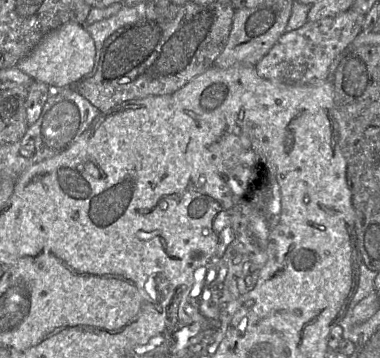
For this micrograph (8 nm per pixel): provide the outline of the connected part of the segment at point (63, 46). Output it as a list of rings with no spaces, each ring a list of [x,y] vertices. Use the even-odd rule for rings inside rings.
[[[68,22],[59,28],[46,34],[34,50],[25,58],[20,59],[17,68],[34,79],[34,81],[42,82],[49,86],[50,93],[54,89],[64,89],[72,87],[86,78],[86,75],[92,70],[95,61],[95,45],[92,37],[84,28],[75,22]]]

